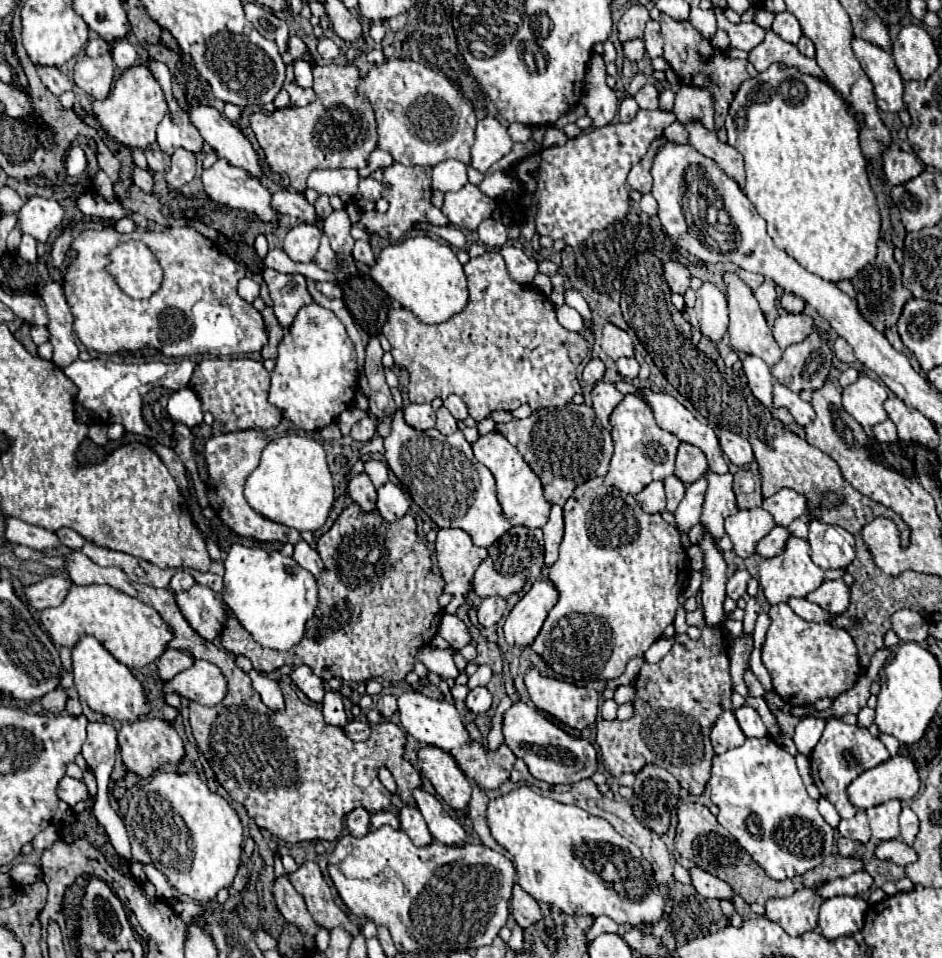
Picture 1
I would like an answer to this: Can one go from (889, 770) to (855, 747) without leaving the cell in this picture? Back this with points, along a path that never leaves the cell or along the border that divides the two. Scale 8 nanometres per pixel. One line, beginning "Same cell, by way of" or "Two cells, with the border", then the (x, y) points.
Two cells, with the border (847, 790), (850, 783), (858, 775), (887, 761), (891, 756)

